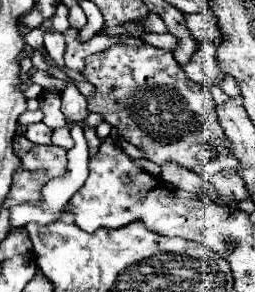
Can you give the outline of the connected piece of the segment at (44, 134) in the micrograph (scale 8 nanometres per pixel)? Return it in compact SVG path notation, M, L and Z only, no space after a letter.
M36 122L36 124L28 124L26 126L26 134L28 140L36 142L36 144L50 144L52 138L52 130L44 124L44 122Z

